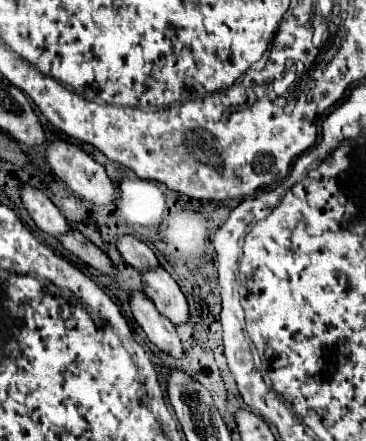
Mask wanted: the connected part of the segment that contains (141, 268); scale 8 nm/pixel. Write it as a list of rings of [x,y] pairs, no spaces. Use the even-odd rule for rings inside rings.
[[[131,235],[119,237],[117,239],[117,249],[123,255],[123,259],[131,267],[135,267],[139,273],[153,271],[153,269],[159,267],[159,261],[157,261],[155,253],[143,241],[139,241],[137,237],[131,237]]]

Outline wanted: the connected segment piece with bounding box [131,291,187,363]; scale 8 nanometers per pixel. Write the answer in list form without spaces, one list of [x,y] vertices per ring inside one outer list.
[[[135,291],[131,295],[131,311],[139,327],[147,333],[149,341],[157,345],[163,353],[171,355],[179,363],[185,361],[187,353],[183,349],[183,343],[169,319],[165,319],[153,305],[149,297],[145,297],[141,291]]]

